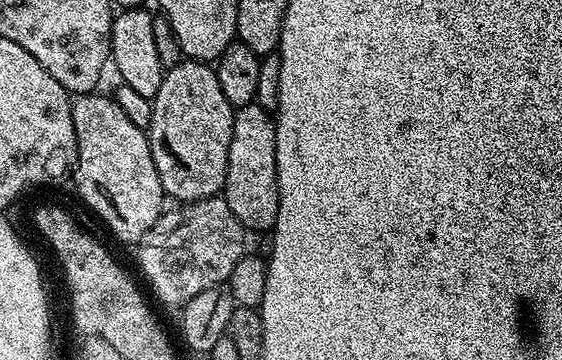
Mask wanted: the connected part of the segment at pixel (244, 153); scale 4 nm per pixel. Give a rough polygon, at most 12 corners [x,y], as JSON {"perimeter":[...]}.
{"perimeter":[[255,102],[233,114],[223,198],[261,234],[279,214],[277,122]]}

